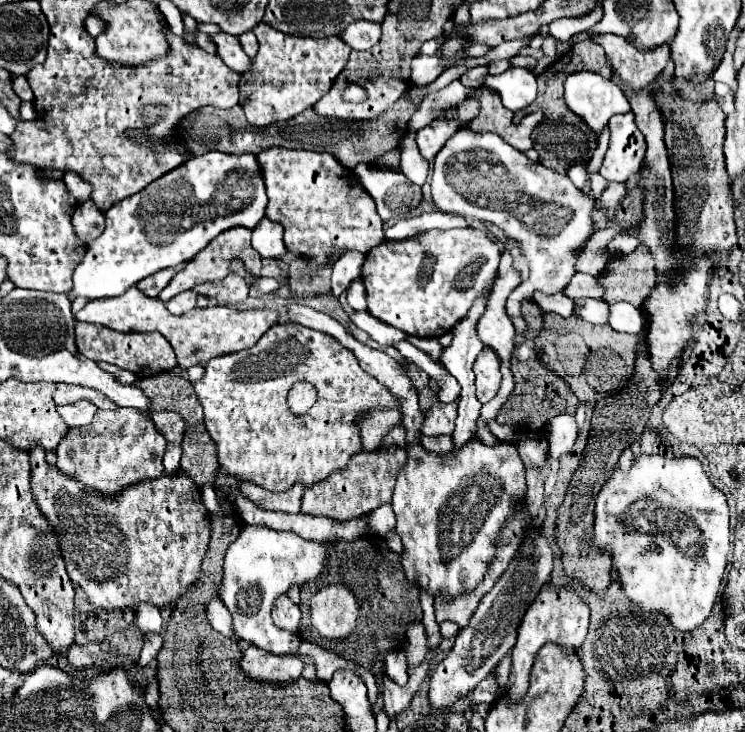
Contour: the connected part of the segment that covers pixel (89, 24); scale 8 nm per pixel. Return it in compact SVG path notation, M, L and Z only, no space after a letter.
M89 15L85 20L85 29L92 37L97 37L102 31L104 31L104 22L95 15Z

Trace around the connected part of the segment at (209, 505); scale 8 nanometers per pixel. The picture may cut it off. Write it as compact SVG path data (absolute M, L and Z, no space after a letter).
M212 485L202 487L202 501L204 501L206 509L208 509L212 515L222 515L222 505L218 503L218 495L216 495L216 489L214 489Z

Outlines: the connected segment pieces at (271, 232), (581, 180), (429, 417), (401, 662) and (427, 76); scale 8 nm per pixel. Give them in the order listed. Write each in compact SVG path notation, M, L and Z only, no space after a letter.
M262 219L262 223L258 223L258 227L252 231L252 247L262 257L272 257L272 259L282 257L286 253L282 241L282 225L270 219Z
M584 163L572 165L572 167L568 169L568 177L572 179L572 183L574 183L578 189L582 189L584 183L586 183L586 165L584 165Z
M458 401L454 403L438 403L424 411L424 423L422 433L432 435L452 435L454 431L454 419L456 419Z
M402 649L392 651L386 657L386 675L392 677L398 685L406 685L408 683L408 673L406 673L406 657Z
M416 55L412 59L412 69L410 69L410 81L414 85L428 85L432 83L442 69L442 59L432 55L432 57L424 57L424 55Z

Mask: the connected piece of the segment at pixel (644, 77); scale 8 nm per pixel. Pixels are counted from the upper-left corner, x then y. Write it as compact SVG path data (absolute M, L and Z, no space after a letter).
M612 33L596 35L594 41L604 47L614 79L630 91L650 85L670 59L670 45L654 47L654 51L638 51L628 39Z

